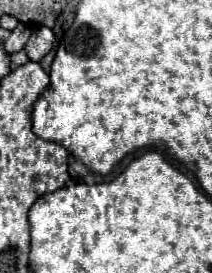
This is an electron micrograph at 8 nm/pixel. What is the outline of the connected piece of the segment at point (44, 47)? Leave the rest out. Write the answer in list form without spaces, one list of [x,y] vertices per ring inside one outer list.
[[[44,27],[34,29],[30,39],[28,39],[28,43],[26,43],[26,47],[24,47],[28,57],[30,57],[30,61],[40,61],[50,51],[52,41],[54,41],[52,29],[44,29]]]

